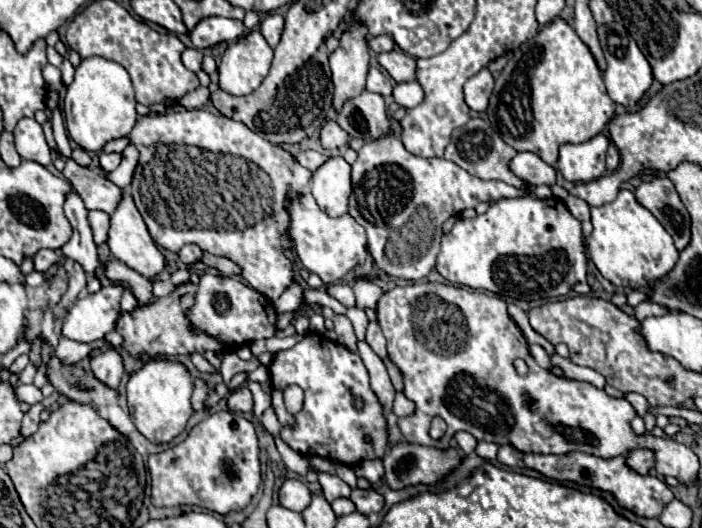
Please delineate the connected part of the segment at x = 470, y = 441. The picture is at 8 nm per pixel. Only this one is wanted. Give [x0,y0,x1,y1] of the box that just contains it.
[454,430,476,454]

